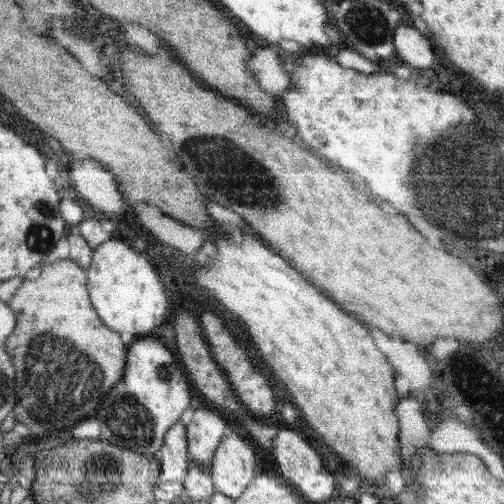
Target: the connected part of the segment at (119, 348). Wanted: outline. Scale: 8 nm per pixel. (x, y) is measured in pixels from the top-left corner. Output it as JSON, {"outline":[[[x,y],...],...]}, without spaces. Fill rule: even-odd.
{"outline":[[[70,258],[56,260],[46,264],[37,279],[24,280],[9,301],[18,320],[14,334],[5,344],[7,351],[15,354],[15,364],[19,366],[19,402],[13,410],[13,415],[19,424],[24,424],[33,434],[35,430],[39,430],[39,434],[47,434],[47,430],[55,430],[55,426],[75,426],[85,418],[99,420],[101,416],[97,414],[101,410],[103,396],[117,386],[127,368],[129,346],[125,346],[123,336],[119,332],[103,324],[91,301],[87,282],[87,269]]]}

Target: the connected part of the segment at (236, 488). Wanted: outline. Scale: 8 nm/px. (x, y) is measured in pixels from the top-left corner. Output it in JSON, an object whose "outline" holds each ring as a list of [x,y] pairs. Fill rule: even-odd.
{"outline":[[[230,429],[215,449],[208,472],[215,491],[235,499],[253,478],[255,450],[239,432]]]}

